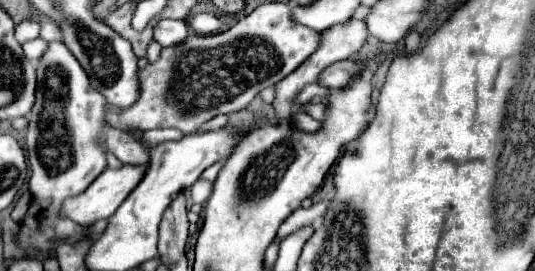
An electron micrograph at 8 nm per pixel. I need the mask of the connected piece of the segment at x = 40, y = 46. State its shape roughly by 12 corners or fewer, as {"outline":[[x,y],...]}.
{"outline":[[41,38],[22,45],[26,58],[40,58],[48,48]]}

